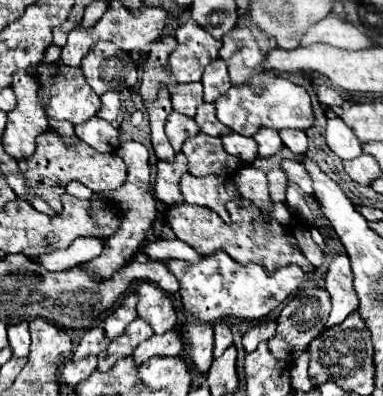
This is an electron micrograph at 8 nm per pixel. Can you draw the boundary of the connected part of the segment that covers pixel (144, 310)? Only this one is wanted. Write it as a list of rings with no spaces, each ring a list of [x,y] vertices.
[[[143,281],[137,287],[137,297],[139,297],[137,303],[139,317],[145,319],[157,335],[163,335],[175,327],[177,313],[169,293],[165,293],[151,281]]]

